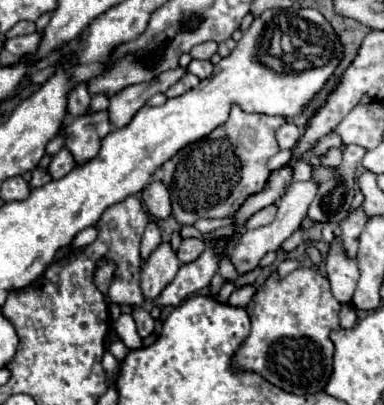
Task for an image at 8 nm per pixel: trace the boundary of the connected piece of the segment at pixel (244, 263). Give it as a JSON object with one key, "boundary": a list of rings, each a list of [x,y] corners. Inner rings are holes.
{"boundary":[[[311,178],[311,180],[305,180],[305,182],[291,182],[291,184],[287,186],[285,194],[283,194],[283,196],[279,198],[279,202],[277,202],[277,204],[279,204],[279,212],[277,212],[275,220],[273,220],[269,226],[255,228],[255,230],[247,230],[247,232],[239,238],[237,246],[231,250],[231,262],[235,264],[235,268],[237,268],[239,274],[251,272],[267,252],[275,252],[275,250],[281,246],[281,242],[285,242],[285,240],[299,228],[301,220],[307,216],[307,208],[311,206],[311,202],[313,202],[313,198],[315,198],[315,194],[317,194],[317,188],[319,188],[319,184],[317,184],[313,178]]]}

